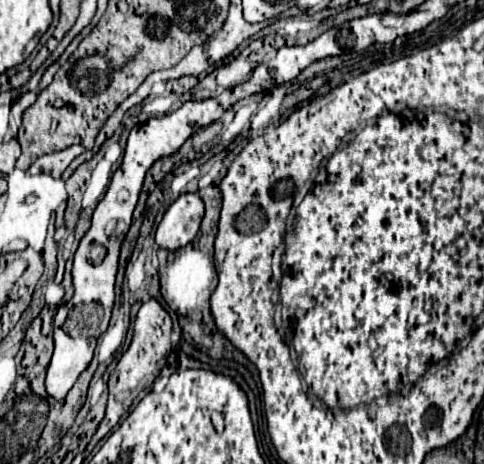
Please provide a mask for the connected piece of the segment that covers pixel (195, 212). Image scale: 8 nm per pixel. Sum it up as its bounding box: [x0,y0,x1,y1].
[156,194,204,250]

